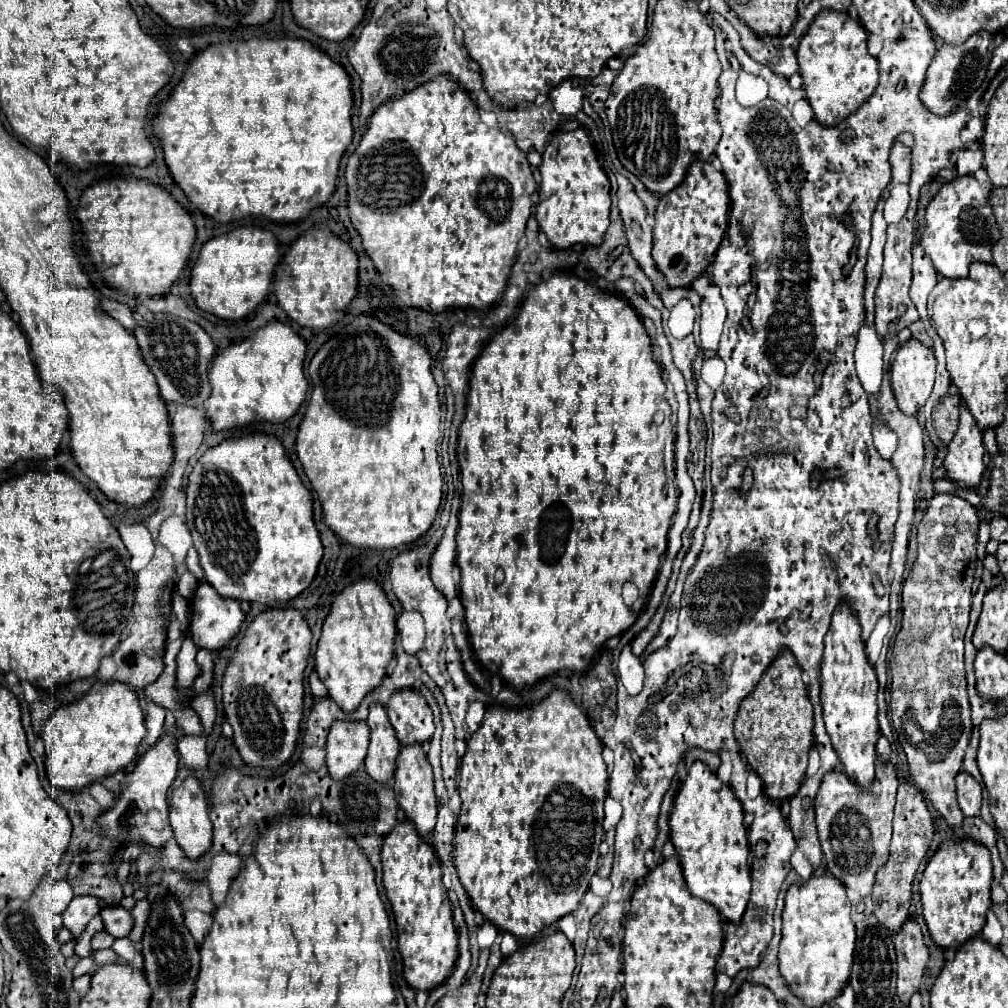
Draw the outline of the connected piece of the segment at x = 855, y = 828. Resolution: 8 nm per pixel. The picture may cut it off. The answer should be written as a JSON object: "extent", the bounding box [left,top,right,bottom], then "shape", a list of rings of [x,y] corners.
{"extent":[814,757,898,897],"shape":[[[878,757],[876,779],[872,789],[860,789],[844,773],[828,773],[814,801],[818,839],[822,843],[828,873],[844,887],[860,897],[868,897],[876,879],[876,871],[886,863],[892,839],[892,815],[896,805],[898,777],[892,765],[884,765]]]}

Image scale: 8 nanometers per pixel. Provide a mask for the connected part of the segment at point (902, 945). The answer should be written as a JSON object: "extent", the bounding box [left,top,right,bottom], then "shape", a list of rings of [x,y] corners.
{"extent":[896,921,928,1005],"shape":[[[906,921],[904,929],[896,933],[896,955],[898,955],[898,999],[908,1005],[910,997],[918,993],[920,979],[928,963],[928,949],[924,945],[922,931],[916,921]]]}

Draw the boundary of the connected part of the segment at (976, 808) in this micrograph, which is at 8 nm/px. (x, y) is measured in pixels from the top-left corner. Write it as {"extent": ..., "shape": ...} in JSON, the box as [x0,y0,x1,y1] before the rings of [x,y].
{"extent":[956,771,982,817],"shape":[[[960,771],[956,777],[956,793],[958,793],[958,805],[964,813],[964,817],[976,817],[980,815],[980,803],[982,803],[982,787],[978,781]]]}

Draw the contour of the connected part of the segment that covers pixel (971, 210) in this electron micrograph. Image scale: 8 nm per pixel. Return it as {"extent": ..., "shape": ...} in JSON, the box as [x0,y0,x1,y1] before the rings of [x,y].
{"extent":[922,175,1002,279],"shape":[[[966,175],[942,185],[940,193],[928,205],[926,225],[922,229],[922,247],[940,275],[960,279],[968,277],[968,267],[976,261],[994,263],[992,247],[1000,241],[1002,233],[990,207],[990,193],[992,185],[980,185],[972,175]]]}

